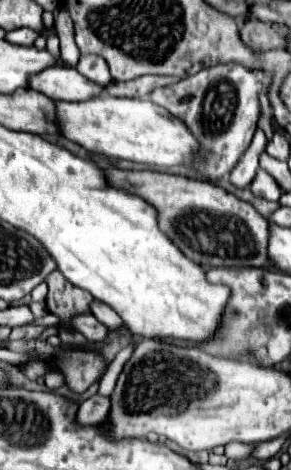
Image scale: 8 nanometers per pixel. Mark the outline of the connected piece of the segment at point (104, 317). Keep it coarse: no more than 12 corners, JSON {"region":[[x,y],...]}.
{"region":[[92,300],[92,312],[108,328],[122,326],[118,316],[102,300]]}

